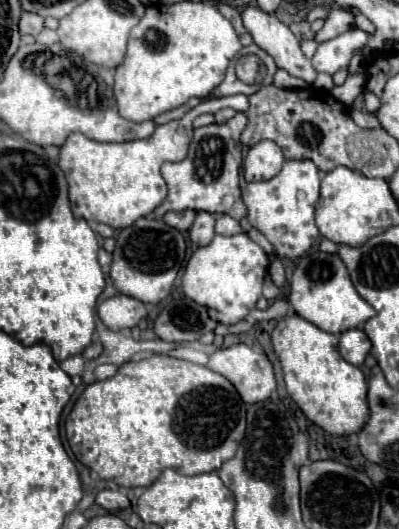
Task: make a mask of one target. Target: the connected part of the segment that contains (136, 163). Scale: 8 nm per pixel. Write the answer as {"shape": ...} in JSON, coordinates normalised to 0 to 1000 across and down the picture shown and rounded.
{"shape":[[[486,216],[486,219],[461,219],[456,227],[431,227],[431,231],[421,231],[421,234],[406,234],[406,238],[396,238],[391,242],[391,250],[376,257],[376,261],[366,261],[366,265],[331,265],[331,268],[306,268],[306,272],[256,272],[256,268],[241,268],[241,265],[226,265],[226,261],[216,261],[211,253],[180,253],[170,265],[165,265],[165,272],[150,280],[150,318],[160,321],[160,333],[170,336],[170,352],[175,352],[175,382],[180,382],[180,401],[185,401],[185,408],[190,412],[216,412],[216,416],[241,416],[241,420],[256,420],[256,423],[271,423],[271,427],[281,427],[281,431],[321,431],[321,427],[331,427],[346,412],[361,412],[361,408],[371,408],[376,401],[386,401],[386,393],[396,393],[411,378],[416,378],[416,344],[411,344],[411,336],[406,336],[406,329],[401,329],[401,314],[416,306],[416,302],[461,302],[466,299],[466,291],[471,291],[471,276],[476,276],[476,268],[481,268],[481,257],[486,257],[486,242],[481,242],[481,227],[491,223],[496,216]]]}

